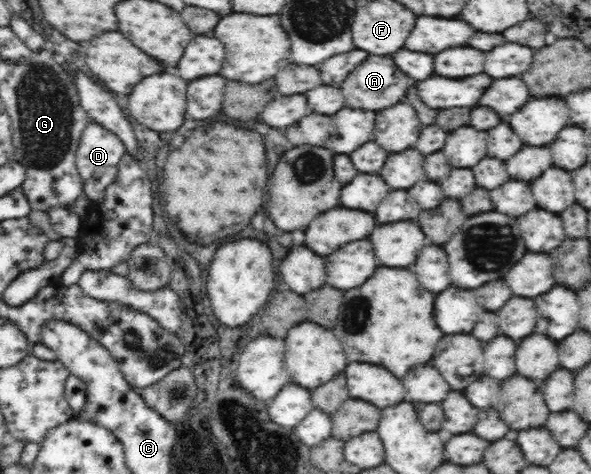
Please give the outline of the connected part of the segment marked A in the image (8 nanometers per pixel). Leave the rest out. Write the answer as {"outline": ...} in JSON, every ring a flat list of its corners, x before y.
{"outline":[[371,55,363,63,359,63,351,71,351,75,347,75,347,79,341,85,341,91,343,91,343,97,345,97,349,107,365,109,365,111,381,111,385,107,391,107,391,105,399,103,401,97,407,93,407,89,413,83,415,83,415,79,411,79,403,71,399,71,399,67,395,65,395,61,391,57]]}

